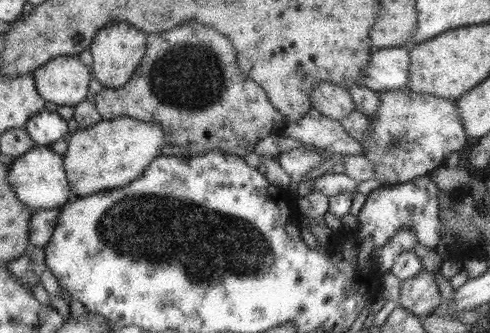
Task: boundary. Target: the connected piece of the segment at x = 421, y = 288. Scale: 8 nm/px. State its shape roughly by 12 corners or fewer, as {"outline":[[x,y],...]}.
{"outline":[[426,270],[401,281],[399,307],[430,316],[445,300]]}

